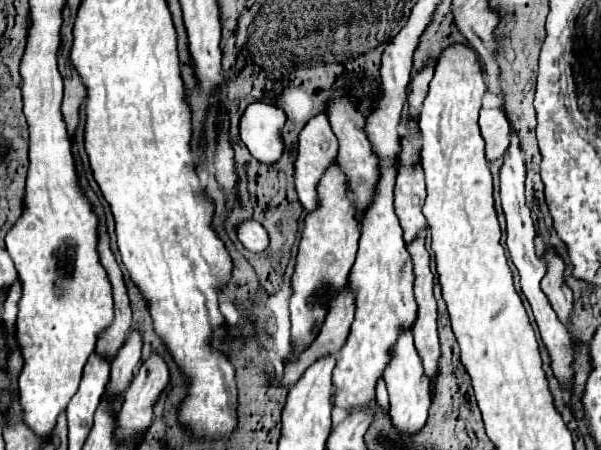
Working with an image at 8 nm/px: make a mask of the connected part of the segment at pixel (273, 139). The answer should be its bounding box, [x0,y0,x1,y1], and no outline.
[241,101,285,163]

